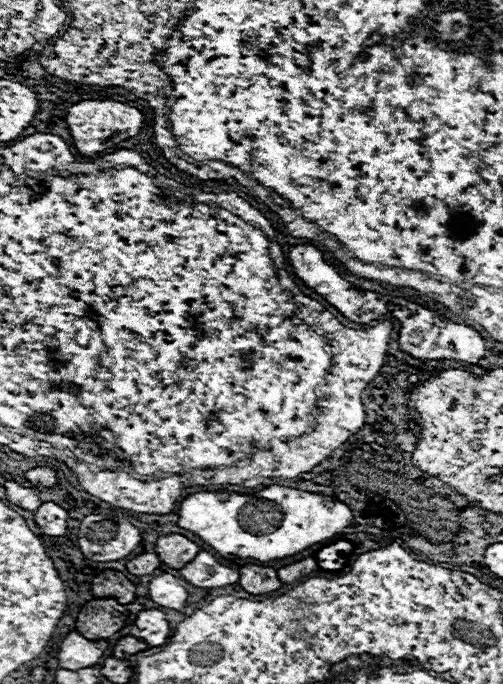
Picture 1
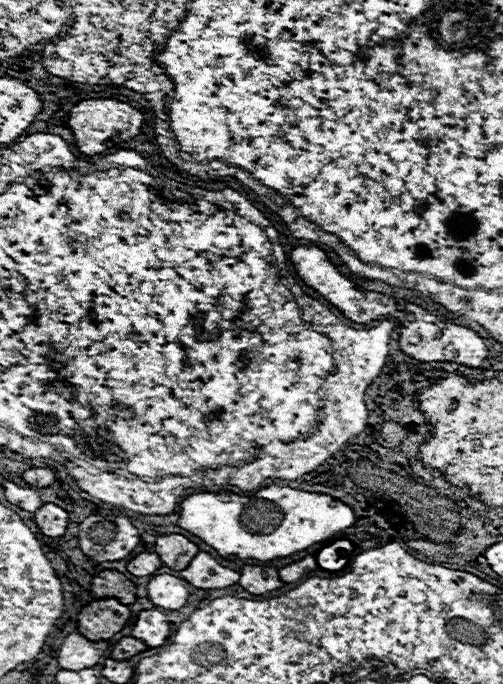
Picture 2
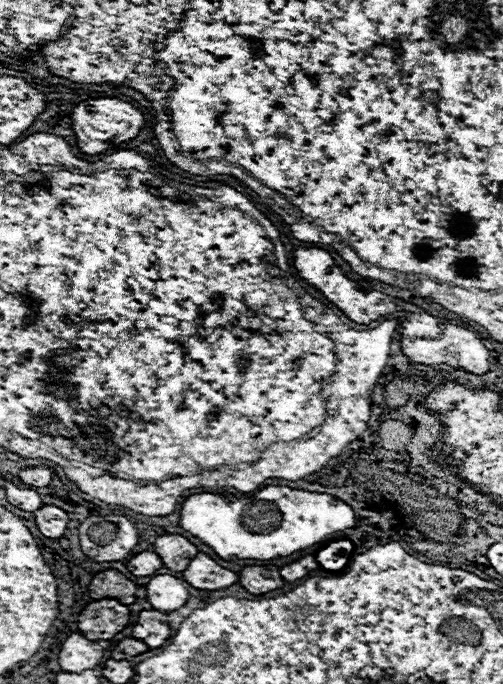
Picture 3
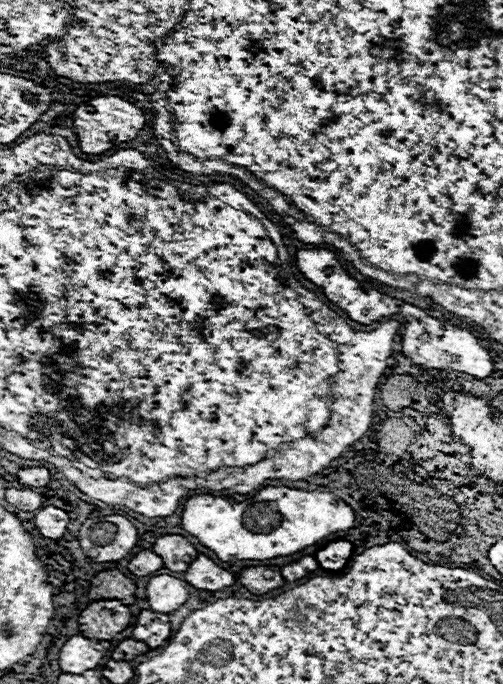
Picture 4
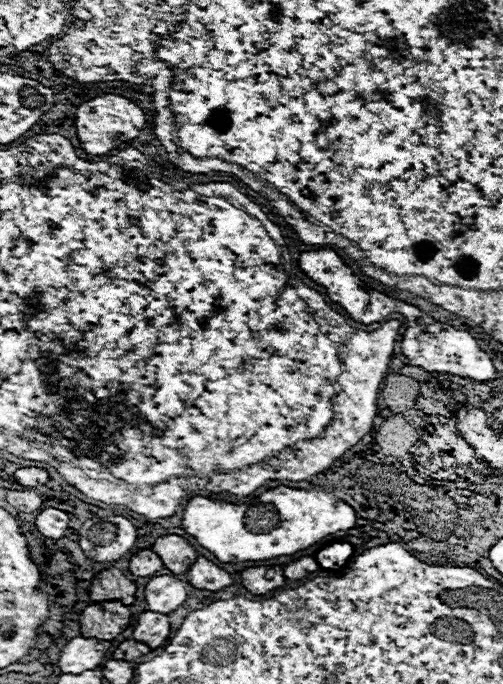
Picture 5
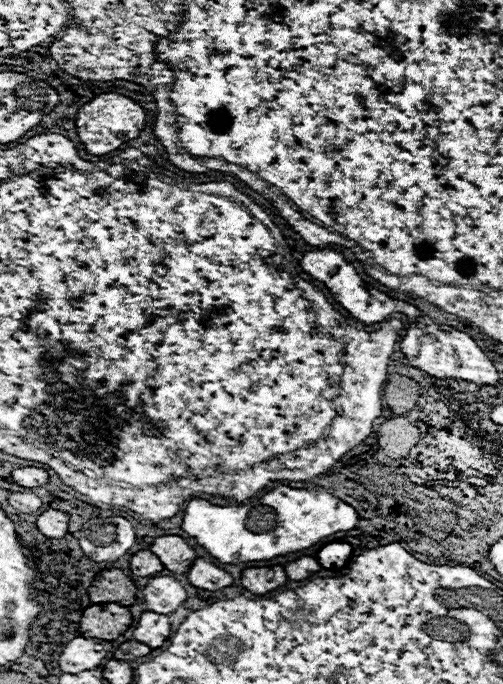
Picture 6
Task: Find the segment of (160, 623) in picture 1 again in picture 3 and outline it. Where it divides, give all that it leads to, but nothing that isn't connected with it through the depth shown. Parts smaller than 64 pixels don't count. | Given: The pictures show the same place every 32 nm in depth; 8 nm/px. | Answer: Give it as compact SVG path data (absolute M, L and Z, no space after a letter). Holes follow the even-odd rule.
M142 610L138 614L138 622L132 630L132 638L142 640L150 648L162 646L170 638L170 624L164 612L156 610Z

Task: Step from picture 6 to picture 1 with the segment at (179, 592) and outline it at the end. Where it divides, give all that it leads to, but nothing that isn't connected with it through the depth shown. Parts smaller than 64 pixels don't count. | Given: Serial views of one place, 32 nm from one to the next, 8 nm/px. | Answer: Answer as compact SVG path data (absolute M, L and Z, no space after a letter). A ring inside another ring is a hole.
M160 574L148 584L148 596L162 608L180 610L186 606L188 592L182 586L182 580L172 574Z

